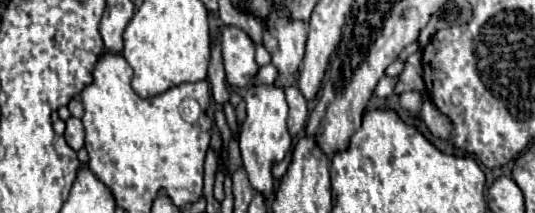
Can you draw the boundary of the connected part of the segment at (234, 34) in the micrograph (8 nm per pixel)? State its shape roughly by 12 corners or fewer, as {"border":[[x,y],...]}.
{"border":[[223,26],[227,82],[247,86],[259,70],[249,34]]}

